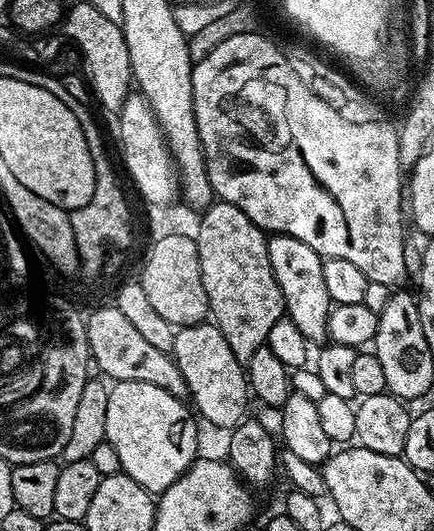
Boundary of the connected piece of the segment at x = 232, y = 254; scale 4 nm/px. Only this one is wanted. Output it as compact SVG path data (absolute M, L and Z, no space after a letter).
M222 200L212 201L200 218L203 219L199 222L197 241L201 280L205 280L205 292L209 296L210 317L221 336L229 340L233 356L245 364L257 348L267 345L273 324L285 316L283 293L269 264L268 235L253 224L241 208Z

